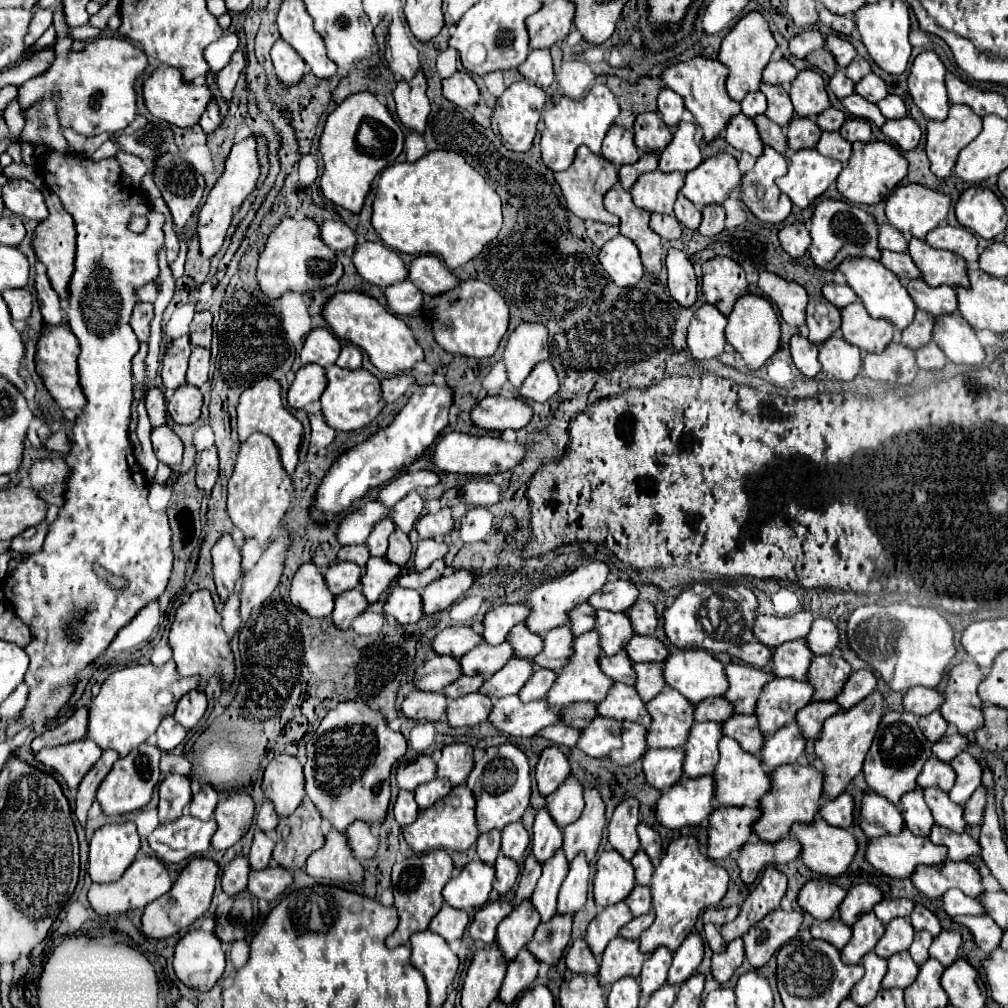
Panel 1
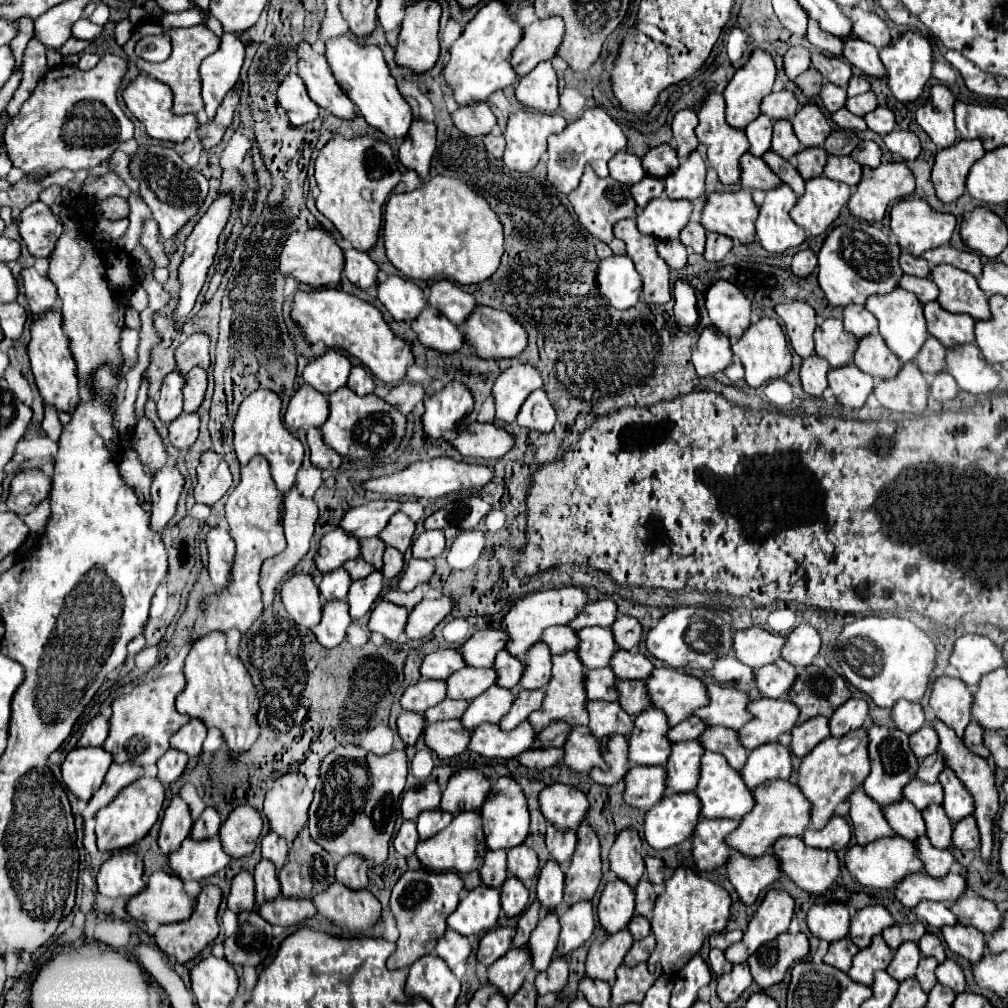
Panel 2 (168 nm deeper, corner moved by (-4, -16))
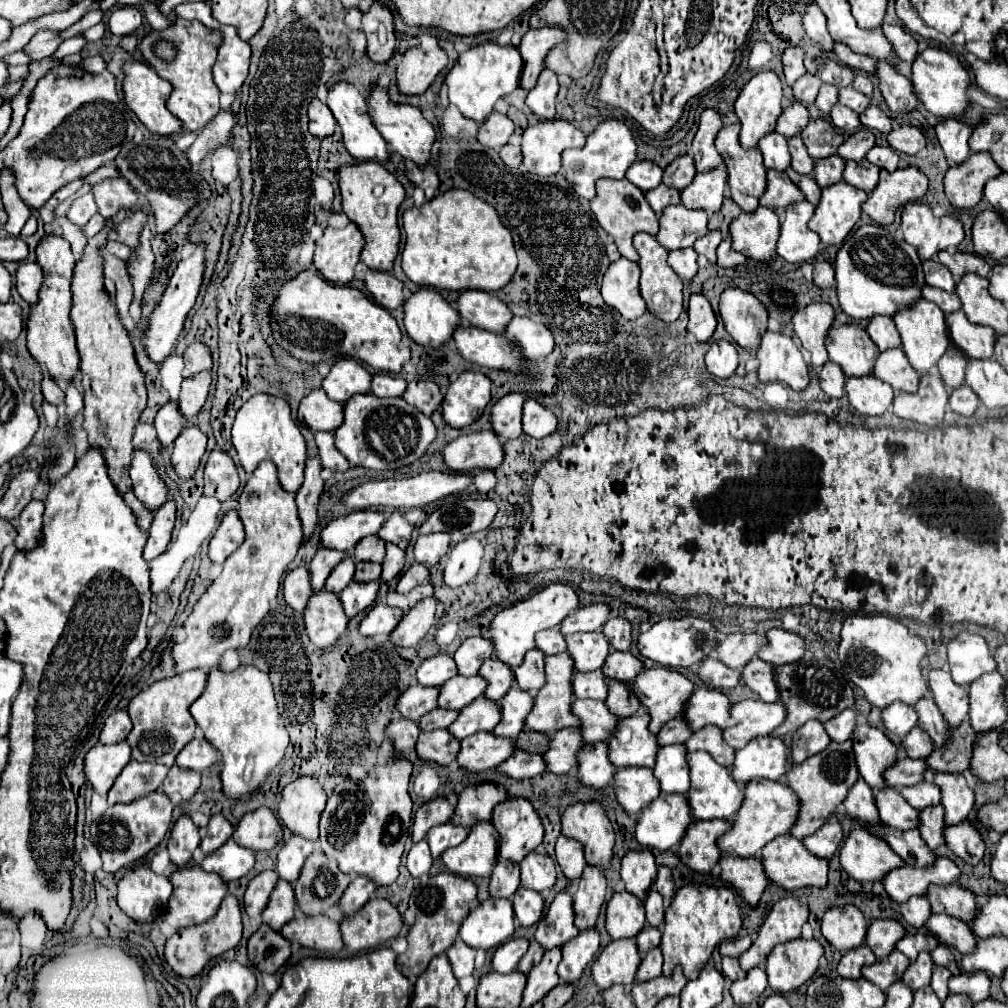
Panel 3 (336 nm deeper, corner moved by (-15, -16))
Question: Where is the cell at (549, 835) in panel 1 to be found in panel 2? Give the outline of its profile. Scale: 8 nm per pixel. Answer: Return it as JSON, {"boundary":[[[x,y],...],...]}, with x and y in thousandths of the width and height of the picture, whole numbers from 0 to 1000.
{"boundary":[[[544,853],[534,869],[534,893],[538,895],[538,905],[552,903],[558,895],[560,865],[552,853]]]}

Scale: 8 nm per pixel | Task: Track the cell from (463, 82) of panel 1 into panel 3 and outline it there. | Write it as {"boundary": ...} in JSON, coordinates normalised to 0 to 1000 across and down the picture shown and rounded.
{"boundary":[[[489,111],[477,125],[475,125],[475,135],[473,139],[483,145],[483,147],[497,147],[505,141],[507,133],[511,131],[511,123],[495,113],[495,111]]]}

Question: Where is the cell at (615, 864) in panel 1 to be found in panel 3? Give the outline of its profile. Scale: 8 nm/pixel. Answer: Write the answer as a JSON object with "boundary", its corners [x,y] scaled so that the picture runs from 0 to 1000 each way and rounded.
{"boundary":[[[622,883],[610,885],[602,897],[600,921],[608,933],[630,931],[640,919],[640,903],[634,891]]]}

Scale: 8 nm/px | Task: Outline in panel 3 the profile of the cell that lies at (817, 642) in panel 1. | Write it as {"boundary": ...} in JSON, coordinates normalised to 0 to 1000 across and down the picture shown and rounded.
{"boundary":[[[773,623],[761,625],[759,631],[761,631],[761,639],[751,647],[751,653],[755,653],[757,657],[763,657],[767,661],[777,661],[797,653],[801,639],[795,631]]]}

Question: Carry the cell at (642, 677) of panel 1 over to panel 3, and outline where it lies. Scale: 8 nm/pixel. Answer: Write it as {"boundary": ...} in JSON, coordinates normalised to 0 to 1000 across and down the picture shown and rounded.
{"boundary":[[[604,675],[602,677],[602,692],[600,698],[604,702],[606,708],[620,712],[632,706],[632,702],[636,700],[634,694],[628,690],[626,687],[626,679],[622,677],[614,677],[614,675]]]}

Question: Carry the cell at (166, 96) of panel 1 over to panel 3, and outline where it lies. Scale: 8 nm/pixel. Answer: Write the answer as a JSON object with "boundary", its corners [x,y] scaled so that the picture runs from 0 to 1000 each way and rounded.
{"boundary":[[[128,58],[122,63],[122,71],[124,71],[124,79],[122,79],[122,97],[124,103],[128,105],[128,109],[134,111],[134,115],[152,131],[152,133],[160,133],[160,135],[170,135],[174,131],[180,129],[180,121],[166,109],[164,101],[170,95],[172,85],[162,79],[160,75],[156,75],[156,71],[150,65],[144,65],[144,62],[140,58]]]}

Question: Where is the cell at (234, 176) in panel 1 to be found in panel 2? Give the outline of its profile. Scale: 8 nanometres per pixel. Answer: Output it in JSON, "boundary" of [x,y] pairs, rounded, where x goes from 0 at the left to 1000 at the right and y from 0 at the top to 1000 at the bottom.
{"boundary":[[[228,190],[216,194],[210,204],[206,206],[206,210],[196,218],[194,226],[190,228],[190,232],[187,234],[185,238],[185,250],[183,250],[183,260],[179,264],[179,280],[181,280],[181,290],[179,290],[179,302],[175,306],[175,312],[173,312],[173,317],[179,317],[179,315],[185,315],[204,280],[204,274],[206,274],[206,268],[208,264],[212,262],[212,254],[214,254],[214,248],[216,248],[216,236],[222,228],[222,224],[226,222],[226,216],[230,212],[230,202],[232,202],[232,196]]]}

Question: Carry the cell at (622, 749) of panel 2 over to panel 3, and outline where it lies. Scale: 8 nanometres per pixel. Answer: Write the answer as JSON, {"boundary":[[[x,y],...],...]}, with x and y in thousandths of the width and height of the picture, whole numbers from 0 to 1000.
{"boundary":[[[580,738],[572,746],[572,762],[570,772],[574,778],[584,782],[600,782],[604,776],[608,776],[610,760],[602,754],[602,738]]]}

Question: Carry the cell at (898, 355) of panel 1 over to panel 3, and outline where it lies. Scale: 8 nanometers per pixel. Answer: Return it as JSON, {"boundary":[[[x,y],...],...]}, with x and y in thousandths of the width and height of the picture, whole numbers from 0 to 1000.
{"boundary":[[[918,371],[912,379],[910,391],[892,389],[886,397],[886,409],[892,415],[906,417],[918,423],[932,423],[936,419],[941,389],[936,377],[928,371]]]}

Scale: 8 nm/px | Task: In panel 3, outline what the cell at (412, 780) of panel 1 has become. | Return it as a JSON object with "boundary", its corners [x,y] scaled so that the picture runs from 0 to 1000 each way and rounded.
{"boundary":[[[436,790],[436,792],[428,794],[428,796],[422,796],[412,806],[412,813],[410,813],[410,837],[420,833],[430,819],[445,815],[445,812],[449,810],[449,804],[451,802],[439,790]]]}

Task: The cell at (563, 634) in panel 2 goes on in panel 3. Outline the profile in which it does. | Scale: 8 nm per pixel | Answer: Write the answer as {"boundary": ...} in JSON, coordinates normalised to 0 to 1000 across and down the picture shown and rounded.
{"boundary":[[[543,625],[543,627],[535,627],[535,631],[531,631],[531,643],[535,643],[541,651],[547,651],[547,649],[561,647],[563,639],[555,625]]]}

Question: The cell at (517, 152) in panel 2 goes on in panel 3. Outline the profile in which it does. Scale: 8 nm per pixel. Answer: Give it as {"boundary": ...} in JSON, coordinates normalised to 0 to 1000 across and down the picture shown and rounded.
{"boundary":[[[543,119],[543,121],[535,121],[525,125],[519,131],[519,165],[523,171],[527,173],[535,173],[535,175],[551,175],[557,169],[557,153],[563,147],[578,147],[580,143],[580,133],[570,127],[566,121],[563,119]]]}

